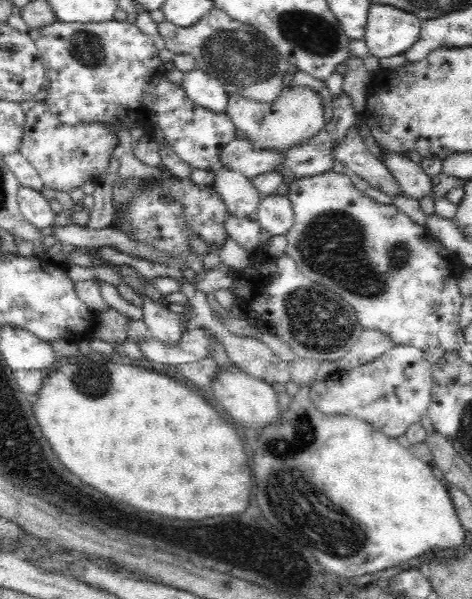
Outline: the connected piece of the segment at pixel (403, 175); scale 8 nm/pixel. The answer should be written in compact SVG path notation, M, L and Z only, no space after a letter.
M382 151L382 161L386 169L392 173L392 177L400 183L402 193L406 197L412 197L416 201L424 197L432 197L434 191L430 181L432 177L428 177L420 165L412 163L406 155L390 153L390 151Z

